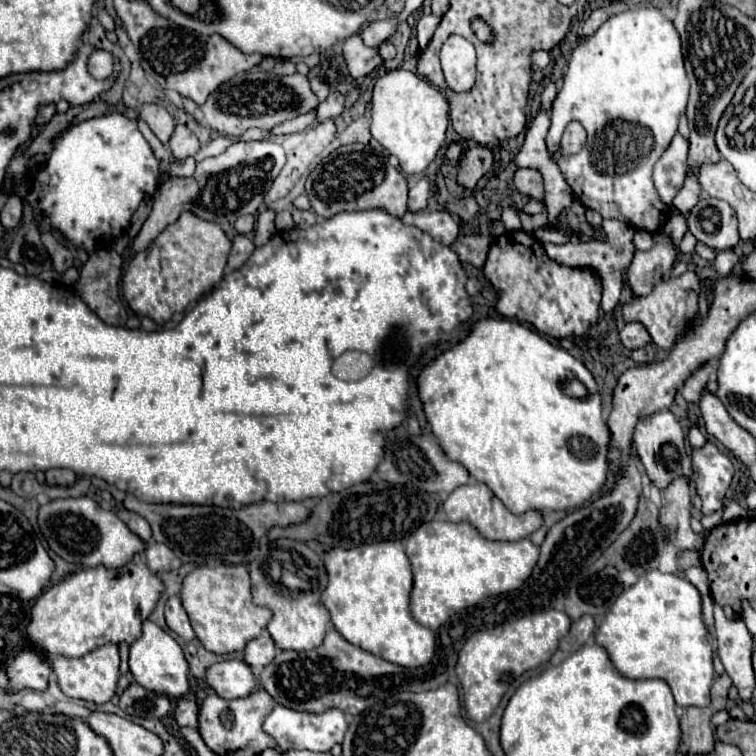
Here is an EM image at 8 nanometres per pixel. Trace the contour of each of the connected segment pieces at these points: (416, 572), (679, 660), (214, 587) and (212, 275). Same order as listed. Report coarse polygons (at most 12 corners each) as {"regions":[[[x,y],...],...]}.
{"regions":[[[429,521],[405,545],[411,615],[439,629],[489,595],[519,589],[529,539],[491,541]],[[651,571],[595,631],[617,671],[707,707],[713,635],[687,579]],[[245,565],[197,567],[181,603],[201,645],[243,651],[271,621]],[[185,211],[123,275],[137,315],[163,325],[209,293],[231,241]]]}

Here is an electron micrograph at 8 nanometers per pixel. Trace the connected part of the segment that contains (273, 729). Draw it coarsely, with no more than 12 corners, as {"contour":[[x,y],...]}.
{"contour":[[283,705],[263,727],[289,749],[331,751],[349,723],[341,709],[323,713]]}

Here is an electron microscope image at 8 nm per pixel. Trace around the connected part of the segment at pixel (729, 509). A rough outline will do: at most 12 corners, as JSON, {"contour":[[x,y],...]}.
{"contour":[[733,500],[725,504],[725,523],[749,518],[748,511]]}

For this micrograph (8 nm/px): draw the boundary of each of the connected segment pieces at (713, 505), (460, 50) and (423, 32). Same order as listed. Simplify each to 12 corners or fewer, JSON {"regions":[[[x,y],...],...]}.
{"regions":[[[713,443],[693,449],[703,515],[723,507],[735,467]],[[451,35],[441,47],[445,85],[465,93],[475,85],[473,45]],[[423,15],[417,23],[419,49],[425,49],[441,19]]]}

